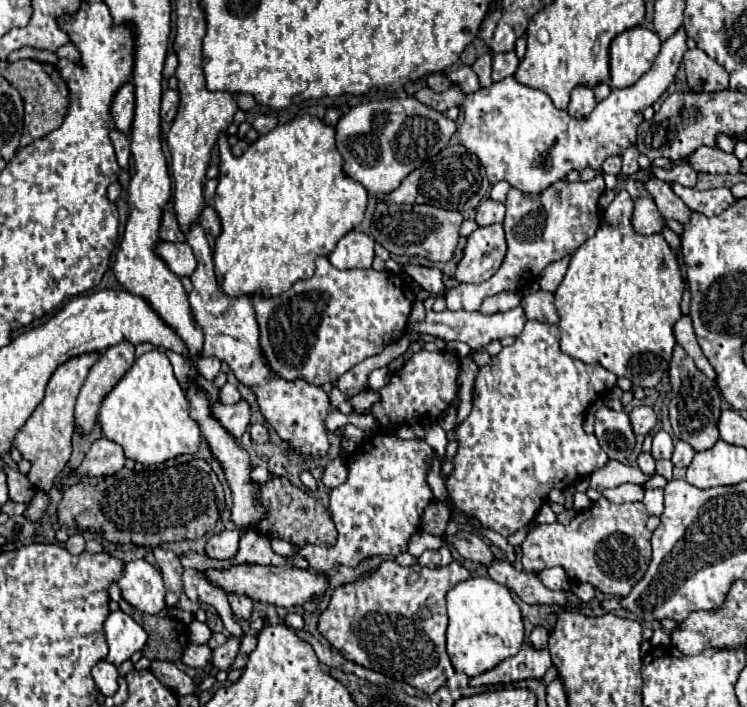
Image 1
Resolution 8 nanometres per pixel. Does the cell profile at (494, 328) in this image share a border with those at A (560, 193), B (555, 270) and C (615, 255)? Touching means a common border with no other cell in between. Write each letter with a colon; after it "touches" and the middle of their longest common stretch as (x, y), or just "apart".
A: touches (462, 309)
B: apart
C: apart

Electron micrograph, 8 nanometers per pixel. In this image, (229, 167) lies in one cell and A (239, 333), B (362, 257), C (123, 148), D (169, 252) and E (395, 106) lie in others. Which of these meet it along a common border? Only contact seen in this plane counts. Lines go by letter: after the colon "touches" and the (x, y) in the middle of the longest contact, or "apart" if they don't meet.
A: touches (218, 281)
B: touches (340, 239)
C: apart
D: apart
E: touches (343, 164)

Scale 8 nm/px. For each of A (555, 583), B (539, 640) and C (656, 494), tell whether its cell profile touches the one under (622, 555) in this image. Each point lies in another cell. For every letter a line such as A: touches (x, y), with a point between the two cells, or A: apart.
A: touches (557, 566)
B: apart
C: touches (645, 507)

